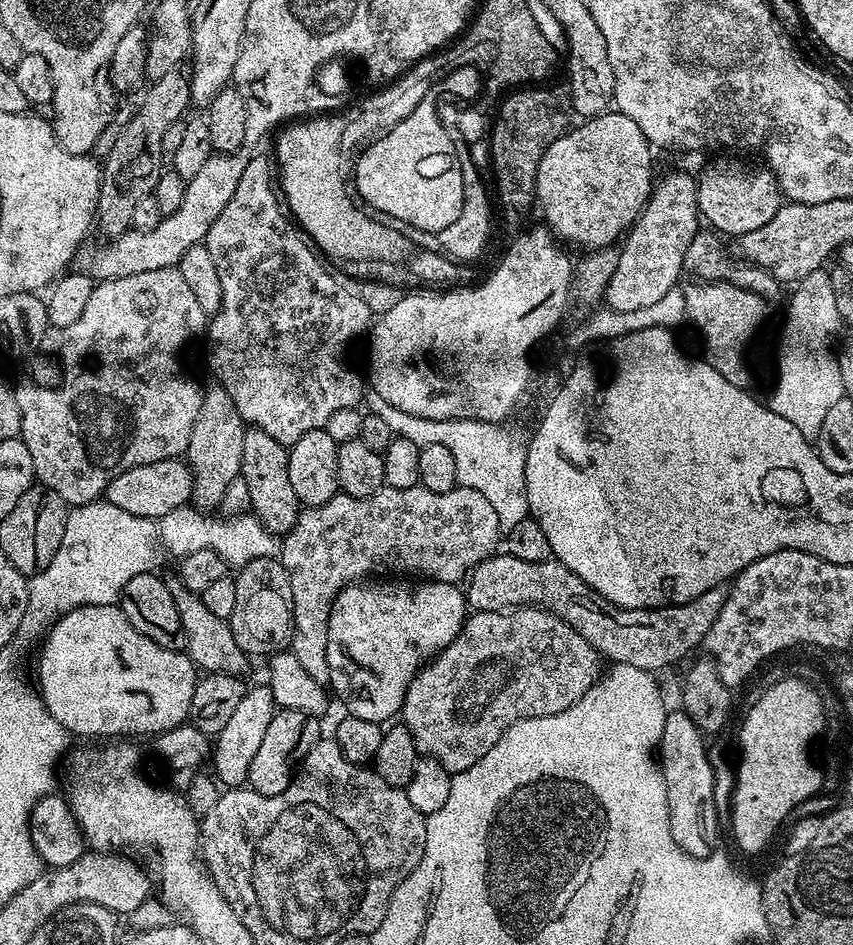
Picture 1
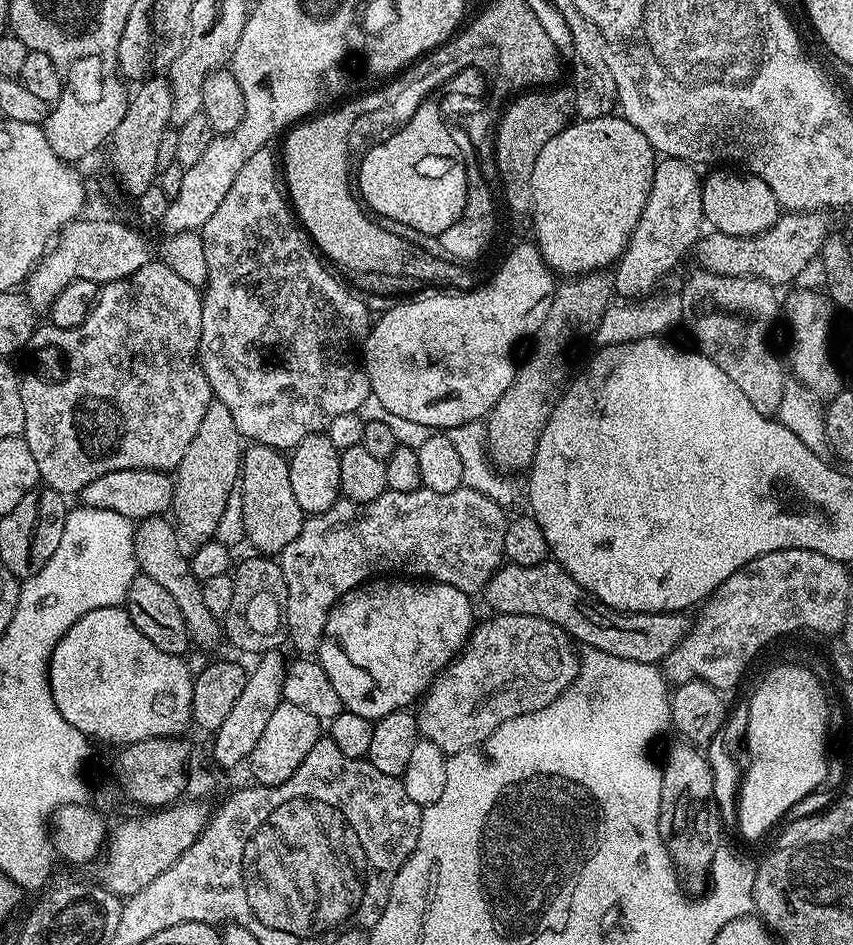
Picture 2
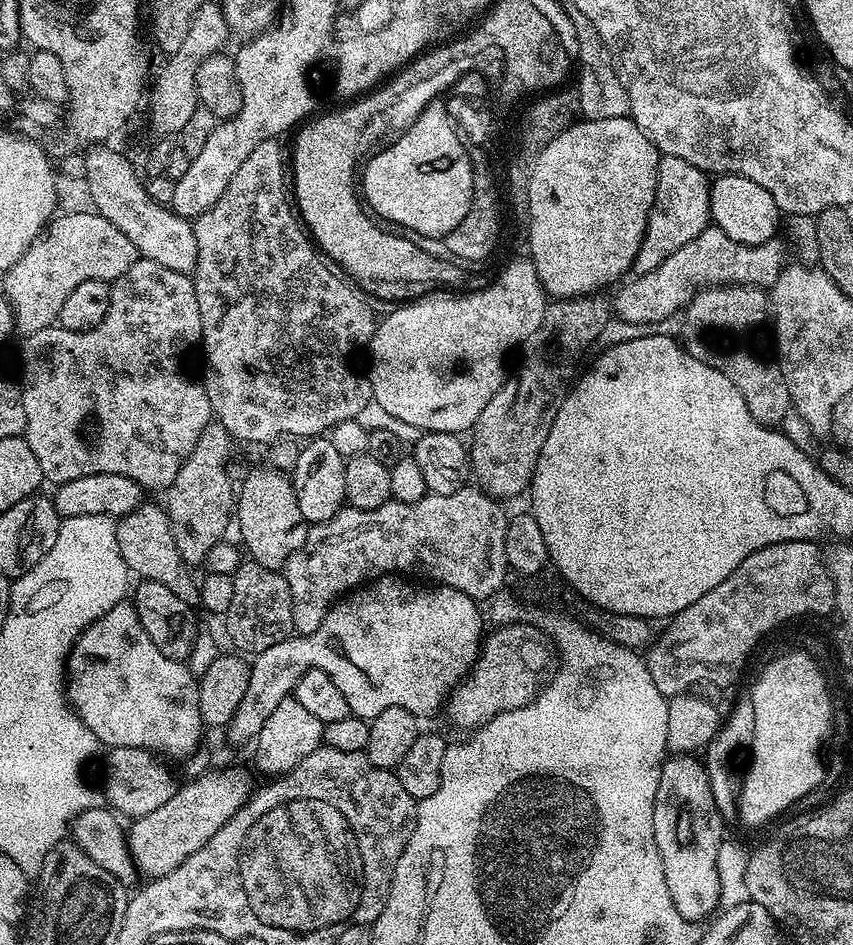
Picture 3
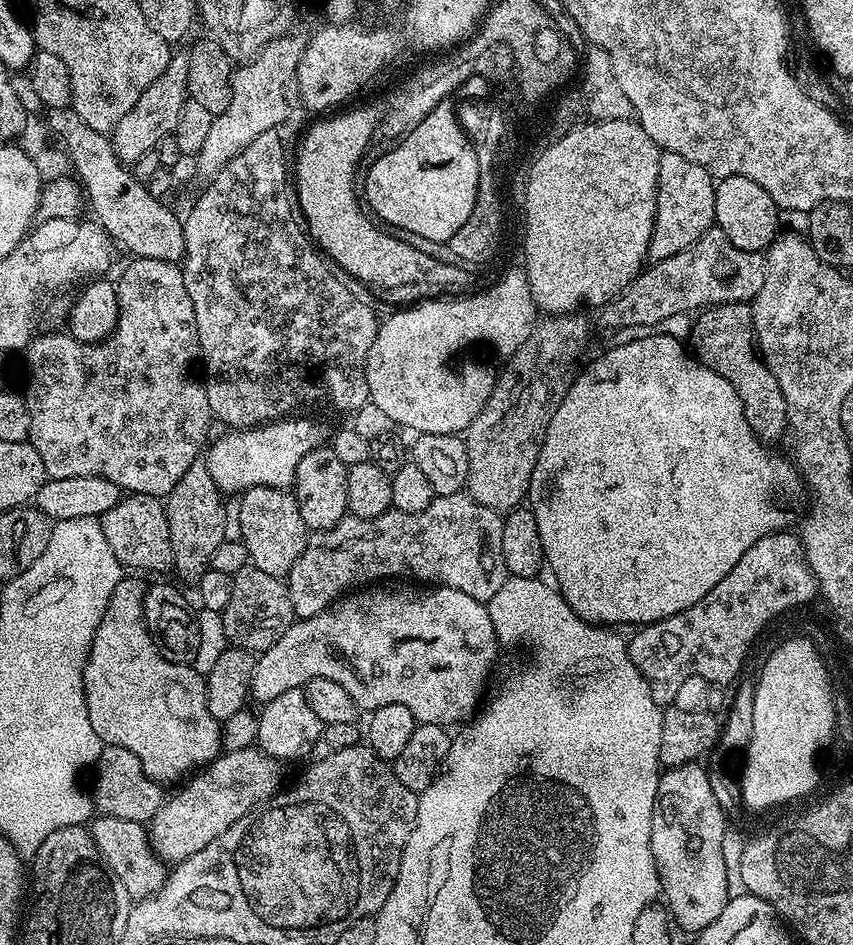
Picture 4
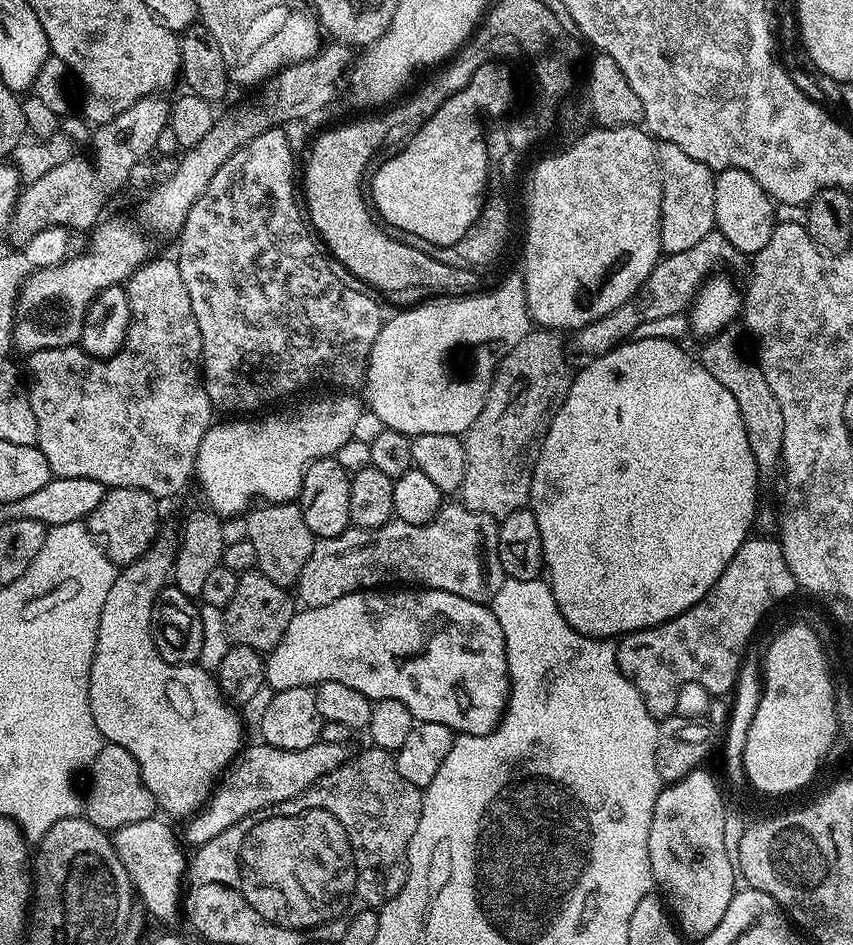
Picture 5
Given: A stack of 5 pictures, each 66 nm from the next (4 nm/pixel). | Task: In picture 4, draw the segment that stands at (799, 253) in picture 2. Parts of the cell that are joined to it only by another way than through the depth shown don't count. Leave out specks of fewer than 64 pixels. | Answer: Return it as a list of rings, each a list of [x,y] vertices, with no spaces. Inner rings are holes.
[[[714,226],[706,230],[706,234],[702,234],[702,238],[694,242],[694,246],[686,246],[686,250],[674,254],[674,258],[649,263],[611,302],[599,309],[598,316],[604,319],[606,329],[613,330],[628,326],[654,326],[656,322],[665,321],[673,314],[695,313],[714,304],[751,302],[755,300],[758,290],[762,290],[762,282],[766,282],[767,269],[764,252],[738,250],[738,246],[734,246],[734,242],[726,238],[724,231]]]

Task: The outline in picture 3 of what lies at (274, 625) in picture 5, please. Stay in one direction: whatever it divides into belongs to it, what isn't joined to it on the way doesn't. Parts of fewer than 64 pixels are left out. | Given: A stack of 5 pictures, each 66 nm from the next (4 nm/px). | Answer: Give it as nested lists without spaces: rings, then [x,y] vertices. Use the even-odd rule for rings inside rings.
[[[241,562],[231,577],[234,595],[230,597],[230,610],[224,613],[222,623],[228,631],[229,642],[236,647],[233,649],[240,654],[255,654],[287,640],[293,631],[292,607],[290,586],[283,571],[255,562]]]

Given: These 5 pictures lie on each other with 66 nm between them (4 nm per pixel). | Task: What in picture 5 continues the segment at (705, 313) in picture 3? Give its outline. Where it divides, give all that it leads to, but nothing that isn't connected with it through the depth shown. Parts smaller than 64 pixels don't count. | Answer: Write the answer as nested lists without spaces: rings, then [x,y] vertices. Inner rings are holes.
[[[725,330],[717,334],[717,336],[707,337],[703,341],[704,349],[698,352],[700,364],[706,370],[710,370],[710,374],[714,374],[714,378],[718,378],[718,382],[722,382],[722,386],[726,386],[726,390],[730,390],[730,394],[734,394],[734,402],[738,402],[738,414],[742,414],[742,422],[746,426],[746,438],[750,438],[750,450],[754,450],[754,462],[760,467],[761,473],[768,474],[781,467],[782,464],[782,438],[784,437],[784,422],[782,420],[782,406],[778,406],[778,398],[774,396],[774,390],[770,390],[769,383],[766,382],[766,374],[762,374],[762,370],[757,366],[755,359],[750,358],[740,349],[740,336],[733,330]]]

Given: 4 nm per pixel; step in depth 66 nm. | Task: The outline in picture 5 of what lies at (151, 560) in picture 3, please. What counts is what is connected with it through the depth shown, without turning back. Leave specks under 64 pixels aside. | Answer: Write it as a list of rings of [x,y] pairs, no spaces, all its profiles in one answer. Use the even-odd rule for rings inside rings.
[[[109,488],[105,491],[102,502],[98,502],[98,506],[88,515],[86,523],[90,534],[113,564],[132,564],[142,554],[146,554],[161,531],[160,504],[161,501],[146,490]]]

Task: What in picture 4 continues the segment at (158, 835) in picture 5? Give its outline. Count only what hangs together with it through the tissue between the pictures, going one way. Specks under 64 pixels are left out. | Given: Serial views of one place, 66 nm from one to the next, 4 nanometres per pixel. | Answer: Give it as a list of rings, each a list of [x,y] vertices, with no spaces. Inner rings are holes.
[[[97,815],[91,821],[90,831],[92,841],[100,851],[104,863],[118,878],[118,882],[126,886],[126,894],[132,897],[133,901],[145,900],[163,886],[166,879],[166,865],[153,850],[149,829],[144,824]]]

